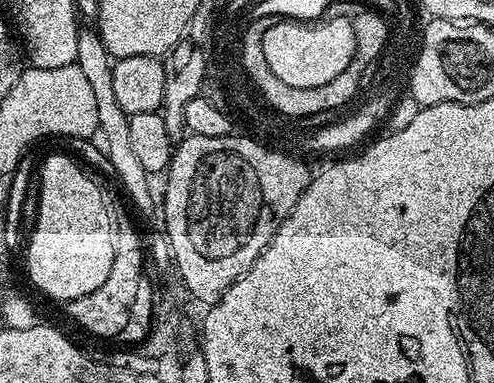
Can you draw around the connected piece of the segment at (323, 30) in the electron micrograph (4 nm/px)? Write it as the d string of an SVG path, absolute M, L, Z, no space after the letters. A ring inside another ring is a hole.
M347 16L331 17L315 21L280 19L276 27L262 36L262 55L266 55L270 71L282 83L290 83L290 87L322 87L322 83L330 83L334 75L350 67L356 50L356 32Z

